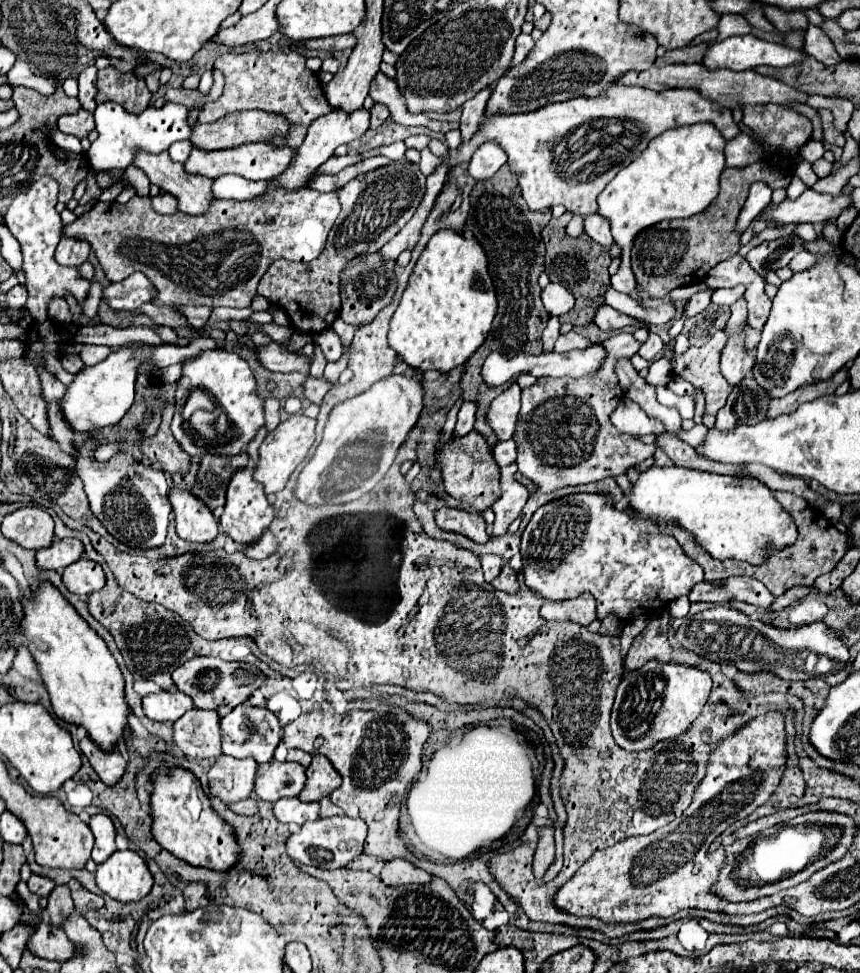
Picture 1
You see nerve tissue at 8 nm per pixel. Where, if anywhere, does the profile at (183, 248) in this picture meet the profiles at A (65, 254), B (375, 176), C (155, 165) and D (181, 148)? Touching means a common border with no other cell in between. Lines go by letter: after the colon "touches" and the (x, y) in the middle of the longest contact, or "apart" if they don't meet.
A: touches (79, 238)
B: touches (316, 256)
C: touches (199, 213)
D: apart

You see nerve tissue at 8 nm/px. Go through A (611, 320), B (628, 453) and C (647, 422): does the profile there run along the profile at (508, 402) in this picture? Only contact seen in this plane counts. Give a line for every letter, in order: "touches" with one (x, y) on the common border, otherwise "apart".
A: apart
B: touches (518, 413)
C: apart

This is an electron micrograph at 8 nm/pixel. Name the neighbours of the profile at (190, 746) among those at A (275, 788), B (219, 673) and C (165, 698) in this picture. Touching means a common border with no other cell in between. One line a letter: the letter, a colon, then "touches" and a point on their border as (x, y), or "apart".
A: apart
B: touches (209, 709)
C: touches (184, 714)

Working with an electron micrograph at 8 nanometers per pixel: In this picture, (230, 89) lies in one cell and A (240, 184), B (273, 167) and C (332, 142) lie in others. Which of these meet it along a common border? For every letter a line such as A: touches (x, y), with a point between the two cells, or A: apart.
A: apart
B: touches (282, 145)
C: touches (311, 124)

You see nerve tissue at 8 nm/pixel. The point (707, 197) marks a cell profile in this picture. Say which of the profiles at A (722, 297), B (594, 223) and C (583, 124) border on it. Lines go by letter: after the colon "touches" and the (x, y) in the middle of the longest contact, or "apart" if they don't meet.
A: apart
B: touches (608, 224)
C: touches (647, 145)

